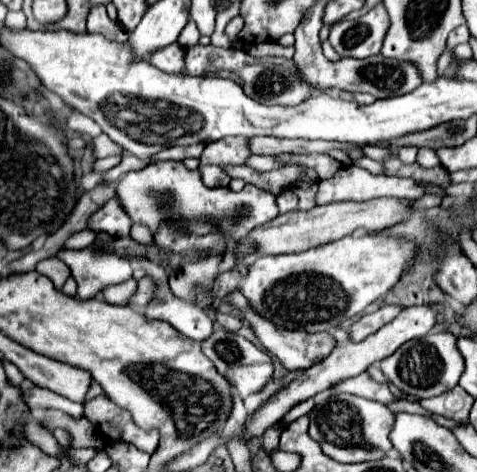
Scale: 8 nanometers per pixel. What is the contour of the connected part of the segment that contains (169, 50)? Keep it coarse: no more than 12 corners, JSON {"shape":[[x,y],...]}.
{"shape":[[170,43],[148,61],[166,73],[184,71],[184,49]]}

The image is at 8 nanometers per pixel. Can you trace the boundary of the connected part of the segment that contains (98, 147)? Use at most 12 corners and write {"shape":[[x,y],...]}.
{"shape":[[106,133],[94,141],[94,159],[122,155],[120,149]]}

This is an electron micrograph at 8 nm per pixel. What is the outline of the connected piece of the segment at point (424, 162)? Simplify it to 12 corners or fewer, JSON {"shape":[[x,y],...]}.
{"shape":[[430,147],[418,149],[418,159],[422,167],[436,167],[438,155]]}

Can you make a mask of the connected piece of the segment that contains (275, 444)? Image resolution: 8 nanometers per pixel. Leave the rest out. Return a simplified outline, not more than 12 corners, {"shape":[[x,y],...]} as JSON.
{"shape":[[280,423],[262,435],[262,446],[268,453],[278,451],[284,426]]}

